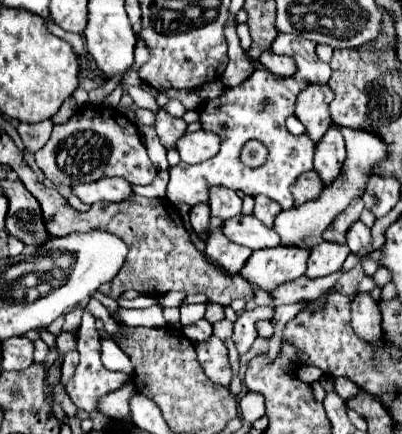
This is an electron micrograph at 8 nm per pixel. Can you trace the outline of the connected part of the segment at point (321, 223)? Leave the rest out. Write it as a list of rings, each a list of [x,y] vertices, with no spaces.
[[[335,122],[332,124],[342,131],[342,135],[346,139],[348,157],[344,161],[342,173],[338,175],[338,179],[332,185],[324,187],[324,191],[318,199],[314,199],[312,203],[304,203],[304,207],[292,207],[288,211],[282,211],[276,217],[274,231],[280,235],[282,245],[300,245],[300,247],[310,247],[310,249],[316,247],[322,241],[324,227],[328,227],[336,219],[336,215],[340,215],[348,207],[348,203],[352,199],[356,199],[364,193],[366,181],[372,177],[372,167],[386,157],[386,143],[378,135],[368,133],[368,131],[354,131],[354,129],[342,127]]]

